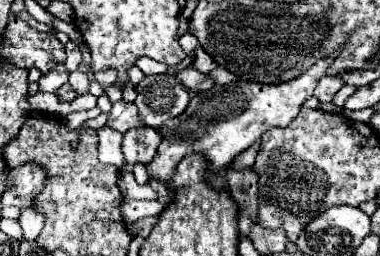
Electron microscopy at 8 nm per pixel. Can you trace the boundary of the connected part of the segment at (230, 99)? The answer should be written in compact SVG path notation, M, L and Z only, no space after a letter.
M327 56L317 60L307 72L303 72L297 80L289 80L283 84L257 84L257 82L235 82L235 84L217 84L207 92L199 92L191 98L187 110L165 122L159 130L161 144L153 162L147 164L149 176L155 176L165 186L175 172L175 166L185 154L199 152L209 160L207 176L217 174L219 170L227 168L237 154L247 150L255 140L259 140L271 128L285 128L291 120L299 114L299 108L305 100L313 96L317 82L325 76L325 70L331 66L335 56Z

